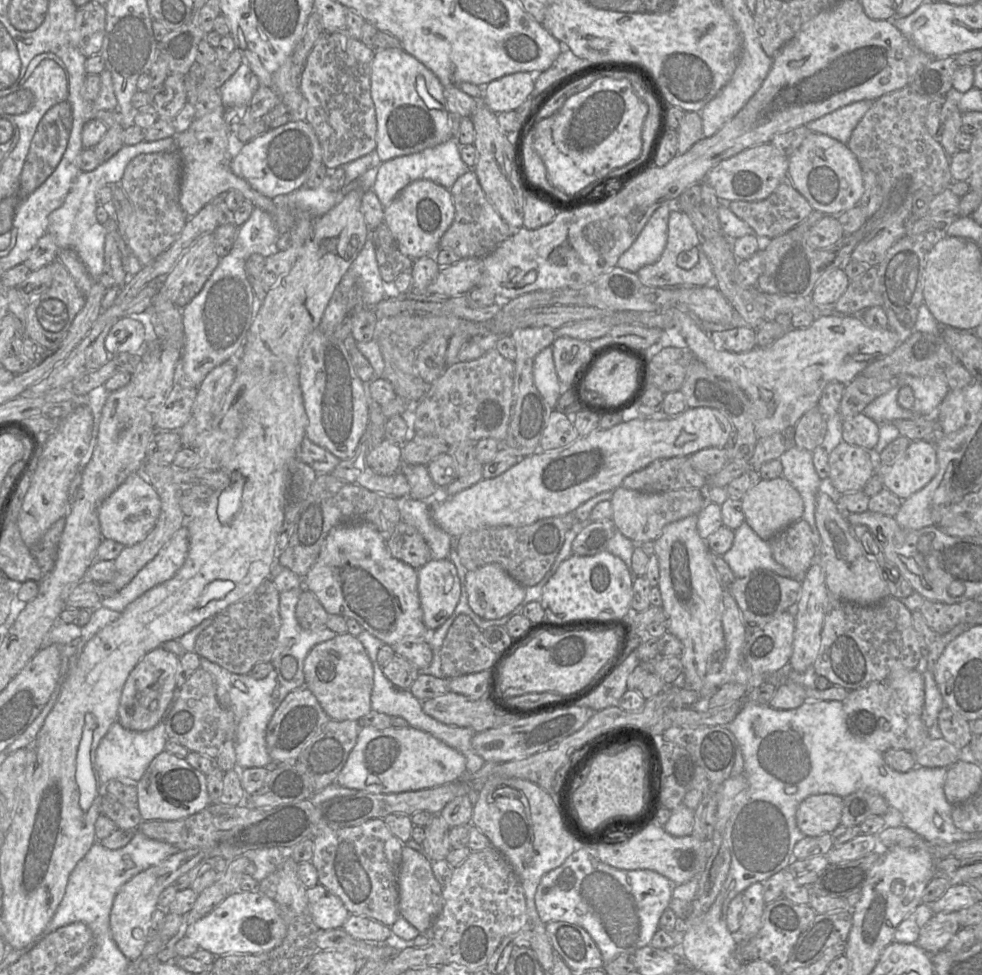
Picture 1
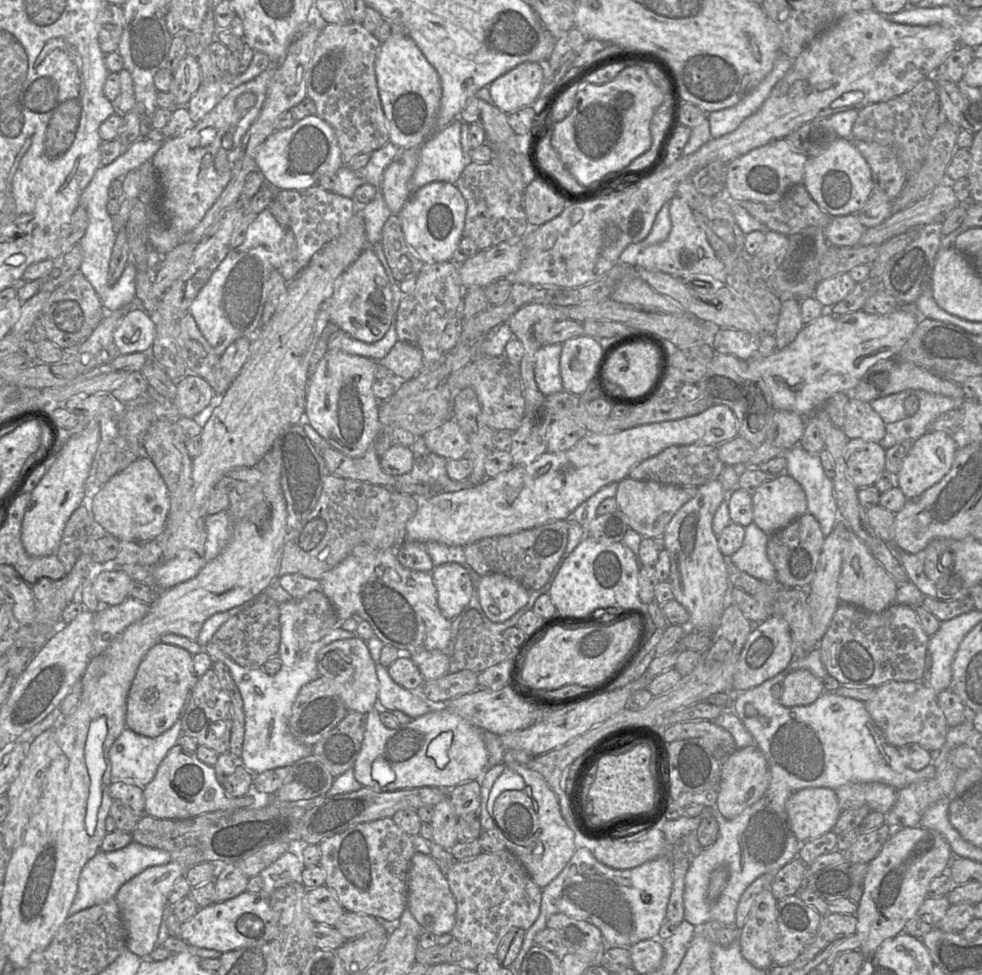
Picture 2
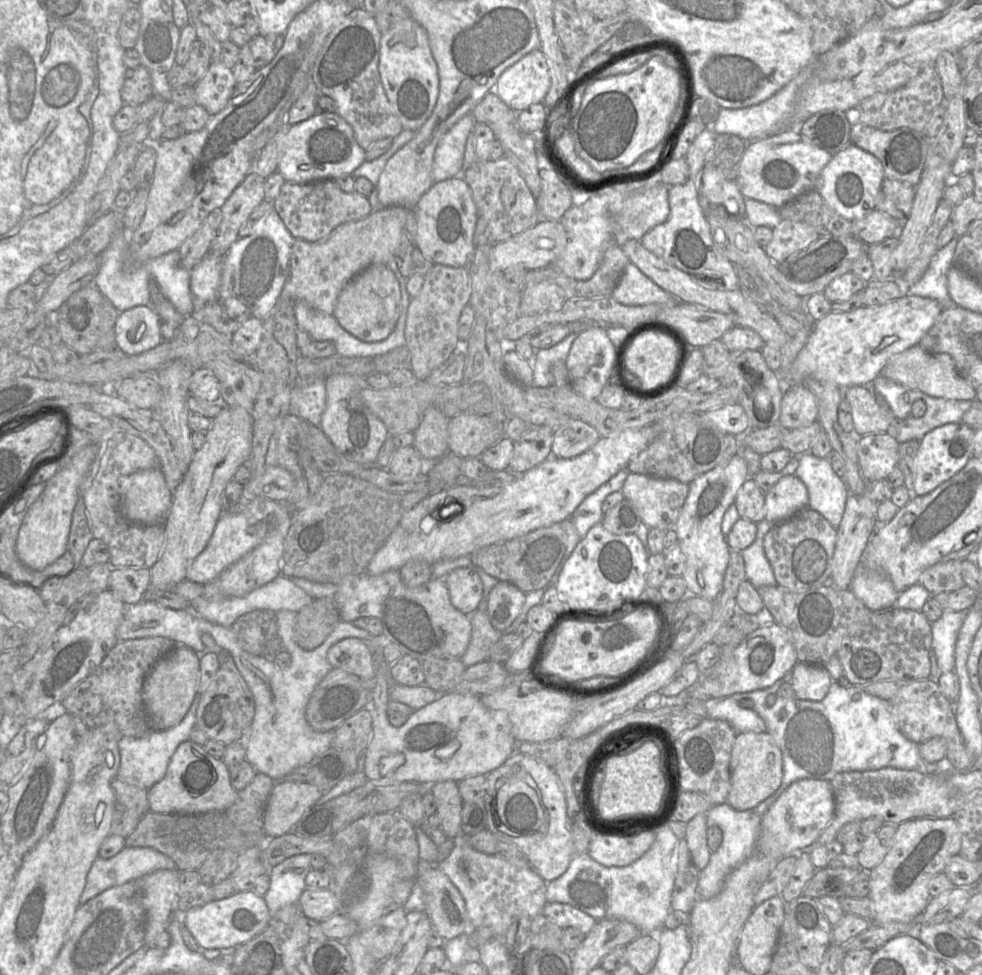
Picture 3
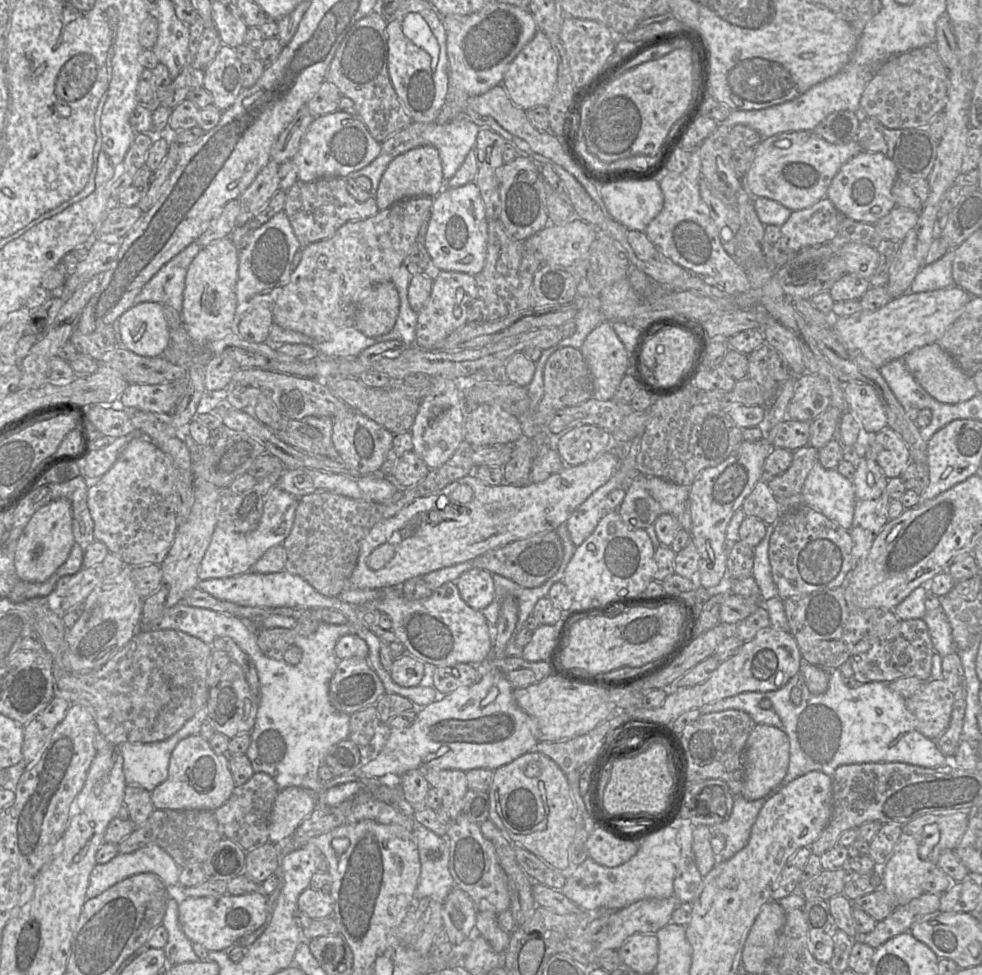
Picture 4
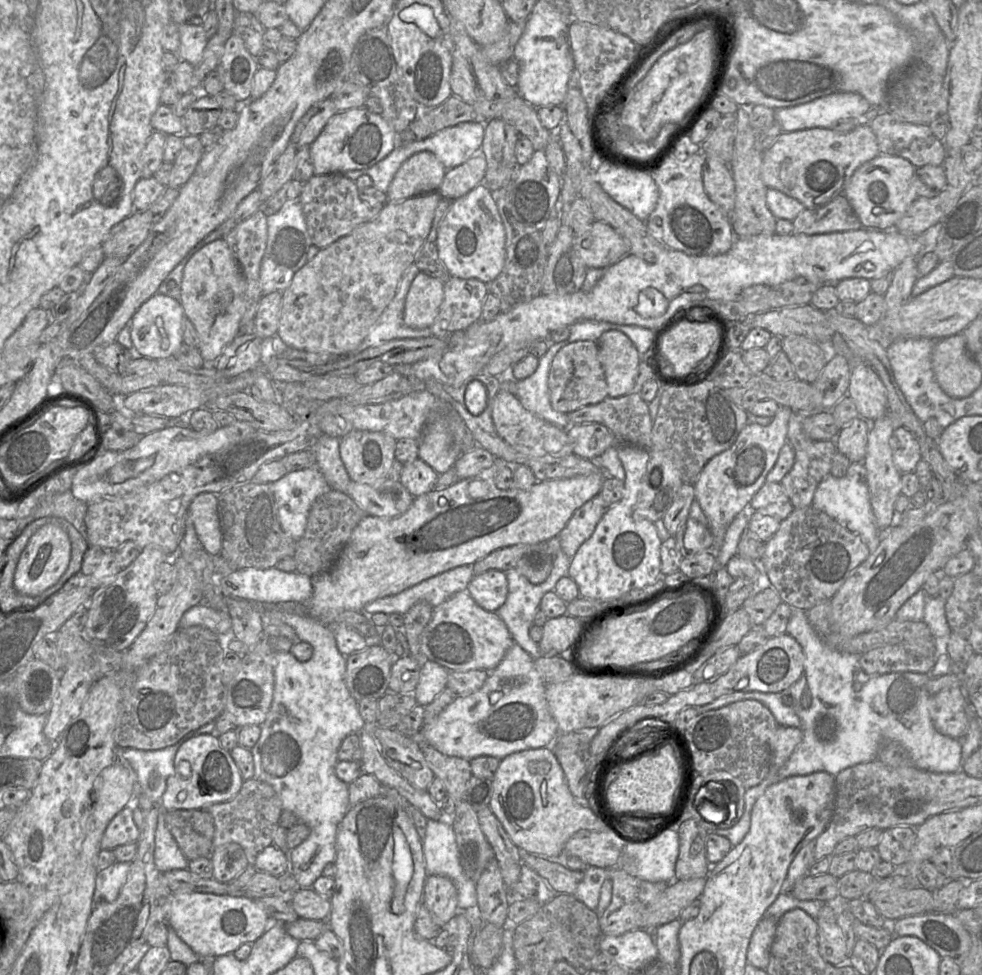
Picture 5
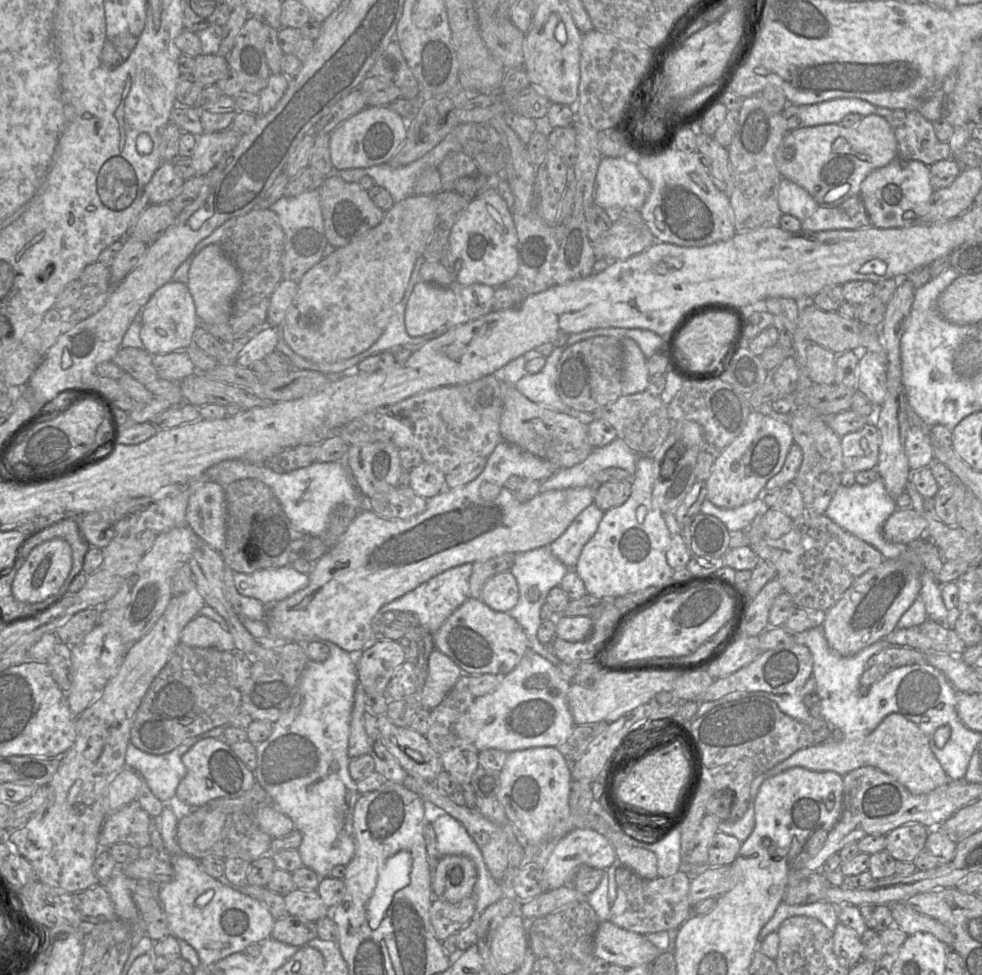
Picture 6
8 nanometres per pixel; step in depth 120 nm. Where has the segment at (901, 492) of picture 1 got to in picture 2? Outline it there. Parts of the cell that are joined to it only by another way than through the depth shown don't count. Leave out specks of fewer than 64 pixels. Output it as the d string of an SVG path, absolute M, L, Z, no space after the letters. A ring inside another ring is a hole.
M928 431L913 442L913 445L902 462L897 474L897 487L907 499L921 495L938 483L950 470L958 446L952 436L941 431Z

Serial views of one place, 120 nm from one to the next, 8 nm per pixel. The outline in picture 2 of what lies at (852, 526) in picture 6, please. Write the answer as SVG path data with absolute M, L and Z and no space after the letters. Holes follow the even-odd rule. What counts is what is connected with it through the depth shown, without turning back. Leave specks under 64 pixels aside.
M794 445L785 453L786 473L803 488L807 499L807 512L820 524L825 538L840 520L836 505L833 482L823 470L820 457Z

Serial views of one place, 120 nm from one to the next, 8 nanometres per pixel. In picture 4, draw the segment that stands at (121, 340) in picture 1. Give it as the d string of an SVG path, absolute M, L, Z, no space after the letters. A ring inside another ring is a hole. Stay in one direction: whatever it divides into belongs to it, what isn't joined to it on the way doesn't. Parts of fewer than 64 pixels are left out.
M134 304L117 321L122 342L129 351L144 357L164 355L170 328L163 304Z

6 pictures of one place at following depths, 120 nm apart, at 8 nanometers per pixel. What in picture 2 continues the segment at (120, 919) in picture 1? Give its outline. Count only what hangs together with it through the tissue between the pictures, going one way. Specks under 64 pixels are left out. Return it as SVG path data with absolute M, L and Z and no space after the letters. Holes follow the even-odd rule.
M173 860L164 865L148 867L124 883L116 893L115 900L126 930L126 947L141 959L147 959L157 948L158 931L168 904L168 895L175 882L185 876L187 869Z

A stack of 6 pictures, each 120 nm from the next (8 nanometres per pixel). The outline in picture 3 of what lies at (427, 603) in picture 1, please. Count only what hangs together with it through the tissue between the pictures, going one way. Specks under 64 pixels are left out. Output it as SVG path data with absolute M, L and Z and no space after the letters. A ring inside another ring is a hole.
M457 568L445 576L444 581L456 609L466 615L477 610L483 597L483 583L474 568Z

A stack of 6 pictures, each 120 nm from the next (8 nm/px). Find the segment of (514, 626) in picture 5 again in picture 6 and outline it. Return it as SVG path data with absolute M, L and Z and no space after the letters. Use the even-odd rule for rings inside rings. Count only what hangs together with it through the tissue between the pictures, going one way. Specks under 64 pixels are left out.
M549 546L517 553L515 555L514 564L509 570L517 581L519 600L515 607L508 611L508 613L524 629L529 641L529 650L541 655L556 666L561 664L562 661L553 652L553 642L546 644L541 643L537 637L537 632L542 623L540 610L542 605L546 603L546 597L549 591L560 585L562 578L569 570L570 568L553 555Z

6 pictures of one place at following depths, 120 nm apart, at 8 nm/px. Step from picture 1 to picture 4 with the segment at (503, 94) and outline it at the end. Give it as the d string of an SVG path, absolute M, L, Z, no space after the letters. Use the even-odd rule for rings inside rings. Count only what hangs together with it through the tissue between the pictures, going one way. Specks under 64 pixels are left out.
M537 31L532 40L510 63L501 84L513 103L527 111L536 106L548 106L556 89L557 76L556 53L545 34Z

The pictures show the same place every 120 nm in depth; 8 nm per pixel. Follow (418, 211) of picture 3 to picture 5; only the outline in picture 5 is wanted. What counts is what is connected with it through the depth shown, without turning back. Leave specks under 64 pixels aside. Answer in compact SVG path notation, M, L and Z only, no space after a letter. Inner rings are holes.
M482 182L466 195L452 201L437 230L437 249L440 259L451 276L475 278L484 283L493 281L502 271L505 250L505 228L496 201Z

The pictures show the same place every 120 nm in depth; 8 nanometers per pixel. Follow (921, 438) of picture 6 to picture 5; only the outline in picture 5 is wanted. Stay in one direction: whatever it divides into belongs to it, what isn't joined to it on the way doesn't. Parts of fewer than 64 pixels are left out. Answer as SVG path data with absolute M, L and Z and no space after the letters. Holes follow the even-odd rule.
M900 426L894 429L889 445L896 468L902 474L914 472L921 460L920 446L916 437L904 426Z

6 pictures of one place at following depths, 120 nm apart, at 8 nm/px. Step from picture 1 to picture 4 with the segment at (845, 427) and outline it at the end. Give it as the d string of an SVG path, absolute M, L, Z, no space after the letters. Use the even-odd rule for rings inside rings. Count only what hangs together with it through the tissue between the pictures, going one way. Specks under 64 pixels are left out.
M864 382L844 384L844 395L849 410L868 433L877 433L887 427L882 403L875 389Z

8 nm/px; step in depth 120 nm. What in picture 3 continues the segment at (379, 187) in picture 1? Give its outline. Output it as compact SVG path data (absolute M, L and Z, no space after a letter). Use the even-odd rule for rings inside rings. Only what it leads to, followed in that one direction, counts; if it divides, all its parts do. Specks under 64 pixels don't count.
M467 114L459 119L439 140L433 159L434 183L460 176L463 173L464 153L475 119Z

